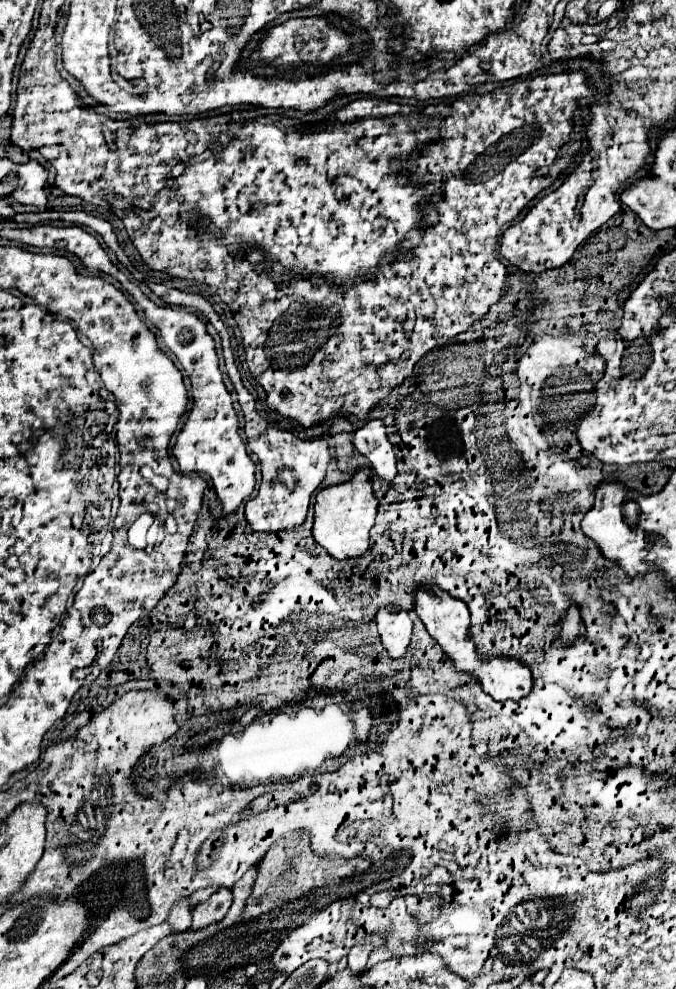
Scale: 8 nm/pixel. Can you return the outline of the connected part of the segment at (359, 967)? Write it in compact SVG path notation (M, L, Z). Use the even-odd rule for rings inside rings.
M369 937L365 943L353 947L353 951L347 955L347 959L349 959L349 969L351 969L353 973L365 971L365 963L367 963L369 953L371 953L377 945L381 945L381 943L383 943L381 937Z

